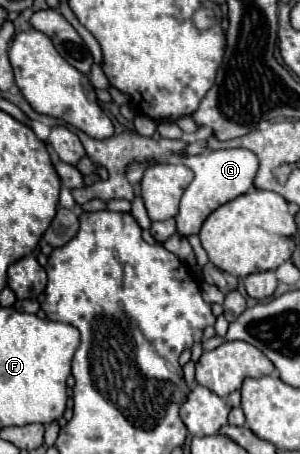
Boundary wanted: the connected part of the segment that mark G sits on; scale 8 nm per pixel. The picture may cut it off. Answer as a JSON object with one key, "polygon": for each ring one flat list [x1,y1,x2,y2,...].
{"polygon":[[232,148,232,150,214,150,198,156,182,158,182,162,194,172,194,180,184,190,184,196,180,200,180,212,176,216,176,230,178,236,188,238,192,234,198,234,204,220,222,204,246,194,252,188,258,160,256,156,246,148]]}

